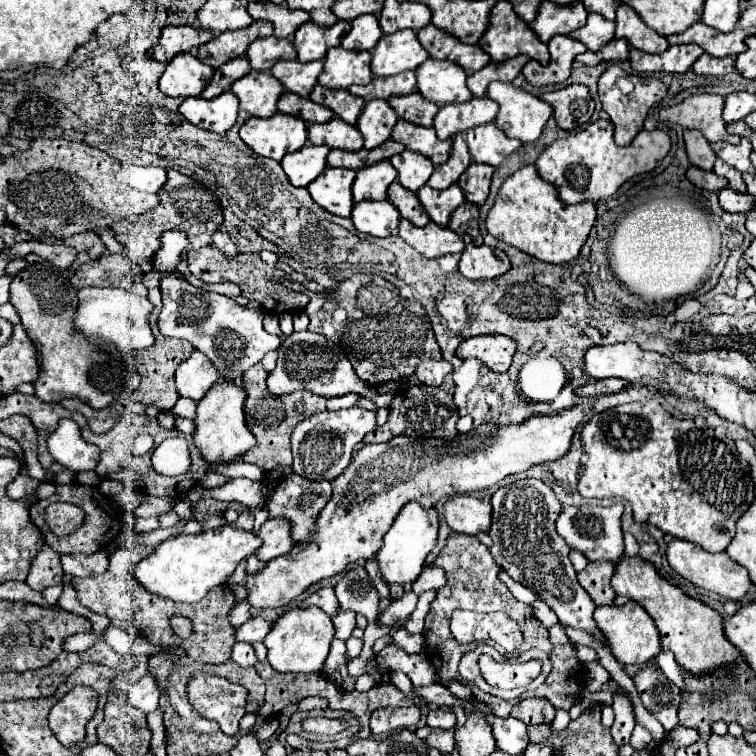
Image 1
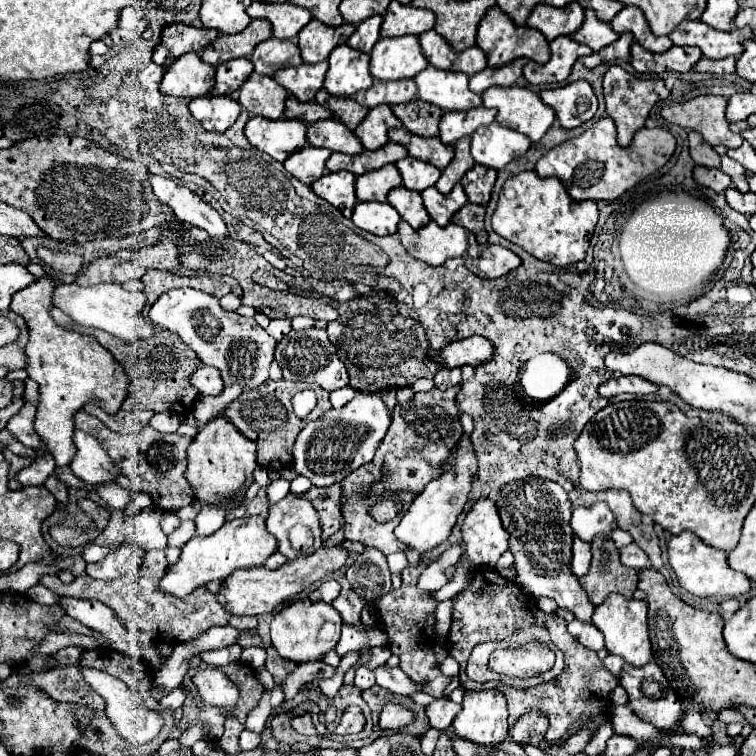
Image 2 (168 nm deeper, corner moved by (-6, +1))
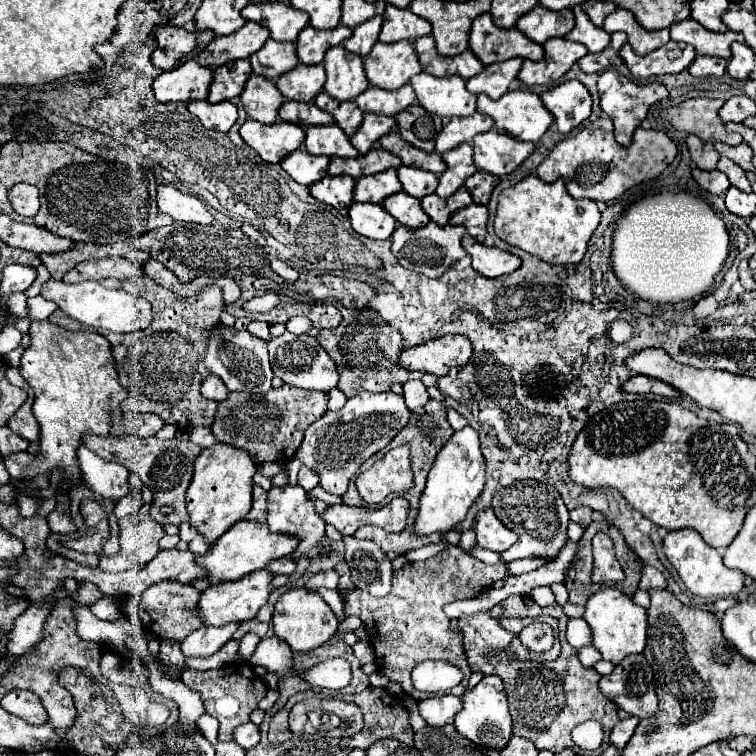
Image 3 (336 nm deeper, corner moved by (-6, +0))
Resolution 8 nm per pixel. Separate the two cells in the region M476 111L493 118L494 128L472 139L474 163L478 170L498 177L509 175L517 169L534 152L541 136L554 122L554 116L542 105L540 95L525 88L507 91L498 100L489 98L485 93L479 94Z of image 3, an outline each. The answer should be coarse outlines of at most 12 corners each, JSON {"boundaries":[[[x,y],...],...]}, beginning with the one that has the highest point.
{"boundaries":[[[525,88],[498,100],[482,93],[476,111],[494,128],[539,144],[554,116]],[[495,128],[471,143],[478,170],[509,175],[536,149]]]}

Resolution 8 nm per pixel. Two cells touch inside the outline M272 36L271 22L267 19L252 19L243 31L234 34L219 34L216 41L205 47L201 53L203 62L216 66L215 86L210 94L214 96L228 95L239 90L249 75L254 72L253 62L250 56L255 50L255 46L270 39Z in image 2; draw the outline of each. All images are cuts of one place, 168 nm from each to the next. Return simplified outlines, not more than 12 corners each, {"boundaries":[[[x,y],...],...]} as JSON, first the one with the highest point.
{"boundaries":[[[252,19],[243,31],[219,34],[201,53],[217,66],[250,58],[270,39],[271,22]],[[250,58],[230,59],[216,66],[210,94],[239,90],[254,72]]]}

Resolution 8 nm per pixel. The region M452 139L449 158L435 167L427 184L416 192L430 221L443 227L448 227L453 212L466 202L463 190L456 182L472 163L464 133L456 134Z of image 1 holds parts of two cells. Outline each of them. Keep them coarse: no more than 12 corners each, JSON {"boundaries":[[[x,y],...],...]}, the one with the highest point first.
{"boundaries":[[[464,133],[456,134],[445,163],[427,181],[449,188],[469,168],[472,156]],[[457,183],[416,193],[430,221],[448,227],[453,212],[466,202]]]}

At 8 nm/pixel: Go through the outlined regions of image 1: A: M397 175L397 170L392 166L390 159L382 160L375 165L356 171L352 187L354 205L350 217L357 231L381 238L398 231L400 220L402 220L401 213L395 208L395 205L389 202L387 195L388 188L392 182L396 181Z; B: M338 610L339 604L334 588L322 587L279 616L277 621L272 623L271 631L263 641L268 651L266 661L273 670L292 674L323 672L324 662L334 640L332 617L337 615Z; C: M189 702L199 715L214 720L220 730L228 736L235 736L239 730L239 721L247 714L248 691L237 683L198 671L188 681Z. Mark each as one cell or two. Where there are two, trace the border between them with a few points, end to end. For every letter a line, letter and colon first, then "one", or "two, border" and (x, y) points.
A: two, border (387, 199), (363, 199), (354, 203)
B: two, border (295, 605), (302, 608), (318, 606), (331, 617)
C: one

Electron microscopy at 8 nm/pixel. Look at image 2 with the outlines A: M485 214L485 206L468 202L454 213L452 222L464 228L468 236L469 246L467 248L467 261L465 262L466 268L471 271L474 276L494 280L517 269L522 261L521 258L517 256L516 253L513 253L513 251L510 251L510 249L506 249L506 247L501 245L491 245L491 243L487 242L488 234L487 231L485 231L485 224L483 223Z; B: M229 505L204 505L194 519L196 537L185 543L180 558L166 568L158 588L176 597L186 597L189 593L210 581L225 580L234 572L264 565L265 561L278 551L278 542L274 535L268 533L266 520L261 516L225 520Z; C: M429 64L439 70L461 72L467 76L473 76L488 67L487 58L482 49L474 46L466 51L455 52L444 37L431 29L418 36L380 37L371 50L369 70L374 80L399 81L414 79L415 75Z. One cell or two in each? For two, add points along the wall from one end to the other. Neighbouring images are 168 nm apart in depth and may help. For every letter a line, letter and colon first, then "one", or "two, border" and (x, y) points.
A: two, border (467, 233), (469, 231), (478, 242), (487, 243)
B: two, border (226, 520), (211, 534), (196, 536)
C: two, border (418, 36), (417, 39), (422, 55), (429, 63)

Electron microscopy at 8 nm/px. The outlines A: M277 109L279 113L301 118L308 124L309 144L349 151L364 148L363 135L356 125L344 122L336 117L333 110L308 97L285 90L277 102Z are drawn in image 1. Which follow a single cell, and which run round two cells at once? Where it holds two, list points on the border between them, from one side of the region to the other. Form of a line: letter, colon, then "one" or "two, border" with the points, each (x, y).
A: two, border (335, 117), (326, 121), (310, 122), (308, 124)

